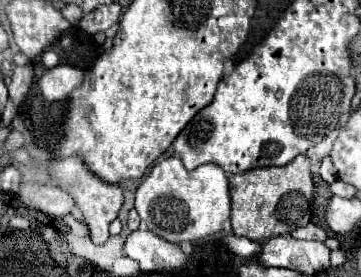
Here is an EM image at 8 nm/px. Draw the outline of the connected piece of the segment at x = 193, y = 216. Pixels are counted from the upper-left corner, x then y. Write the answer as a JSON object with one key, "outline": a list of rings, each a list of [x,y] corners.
{"outline":[[[177,157],[163,159],[137,187],[135,209],[147,229],[165,241],[183,243],[203,239],[207,235],[219,233],[223,223],[230,219],[231,197],[227,175],[213,163],[187,171]]]}

